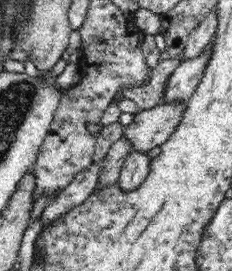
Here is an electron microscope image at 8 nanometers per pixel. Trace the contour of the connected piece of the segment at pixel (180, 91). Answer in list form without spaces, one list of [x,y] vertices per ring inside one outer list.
[[[213,40],[199,57],[182,62],[176,67],[165,83],[163,103],[172,103],[172,101],[184,103],[192,97],[202,79],[204,70],[210,63],[212,49],[214,49]]]

